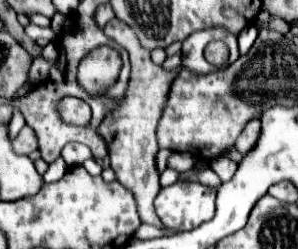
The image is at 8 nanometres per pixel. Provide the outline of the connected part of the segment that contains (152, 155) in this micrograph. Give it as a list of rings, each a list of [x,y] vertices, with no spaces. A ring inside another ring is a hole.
[[[114,19],[112,23],[108,23],[104,27],[104,33],[108,33],[108,37],[118,41],[118,45],[122,45],[130,53],[132,83],[130,83],[128,95],[126,95],[124,103],[120,105],[120,109],[116,109],[116,113],[108,115],[106,121],[98,127],[98,135],[104,139],[106,147],[108,147],[108,157],[110,157],[112,169],[116,173],[116,179],[122,185],[126,185],[128,189],[132,189],[132,193],[136,193],[136,203],[138,203],[138,213],[140,213],[142,223],[164,227],[164,225],[160,225],[160,219],[156,217],[154,207],[152,207],[156,193],[160,191],[160,171],[156,165],[156,153],[160,151],[160,147],[158,147],[158,139],[156,139],[156,127],[162,117],[164,105],[168,101],[172,81],[180,75],[180,71],[184,67],[180,65],[180,67],[168,71],[162,65],[156,65],[150,57],[150,51],[146,47],[142,47],[136,33],[132,33],[132,27],[124,25],[120,19]]]

